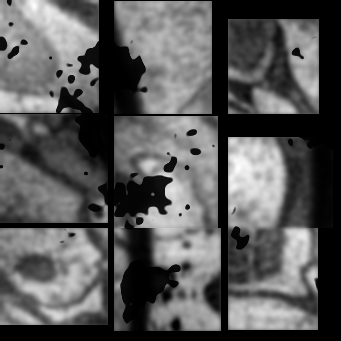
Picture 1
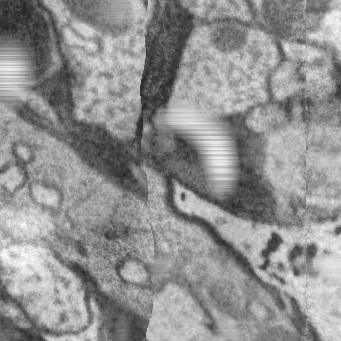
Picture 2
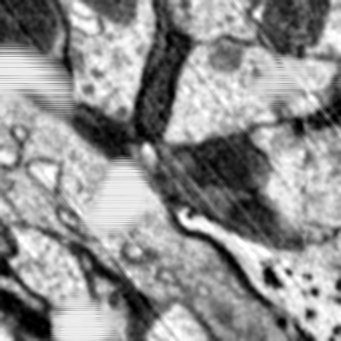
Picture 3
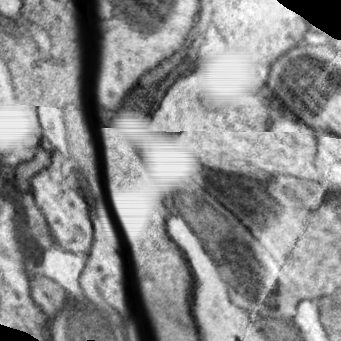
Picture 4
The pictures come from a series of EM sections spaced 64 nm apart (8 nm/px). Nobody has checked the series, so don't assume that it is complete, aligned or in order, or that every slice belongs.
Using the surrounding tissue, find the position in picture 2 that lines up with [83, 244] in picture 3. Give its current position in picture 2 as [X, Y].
[83, 263]

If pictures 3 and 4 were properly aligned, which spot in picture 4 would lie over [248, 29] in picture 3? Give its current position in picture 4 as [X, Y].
[257, 80]

